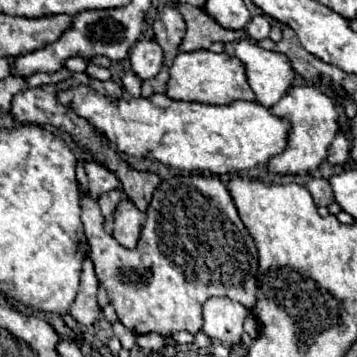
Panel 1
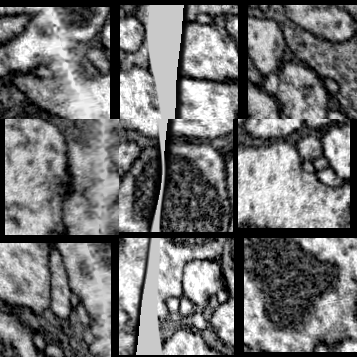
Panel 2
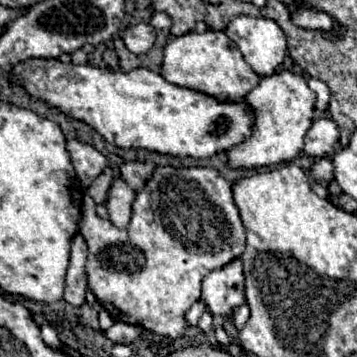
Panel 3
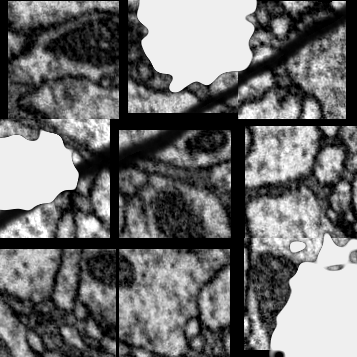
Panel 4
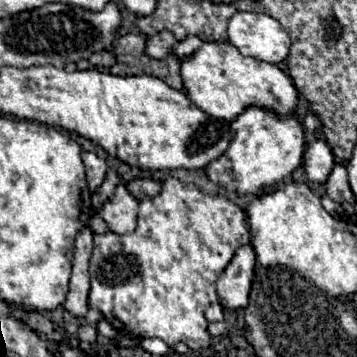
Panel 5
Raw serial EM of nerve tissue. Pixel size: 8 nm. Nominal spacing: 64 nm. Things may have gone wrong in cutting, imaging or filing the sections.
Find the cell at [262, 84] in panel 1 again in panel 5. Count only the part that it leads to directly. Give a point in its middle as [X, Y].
[256, 35]

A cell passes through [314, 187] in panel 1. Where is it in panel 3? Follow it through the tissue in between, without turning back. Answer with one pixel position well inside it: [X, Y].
[323, 171]

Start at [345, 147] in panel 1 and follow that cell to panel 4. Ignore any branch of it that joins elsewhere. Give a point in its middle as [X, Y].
[329, 166]

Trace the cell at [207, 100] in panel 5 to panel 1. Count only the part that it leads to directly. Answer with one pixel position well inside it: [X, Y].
[202, 77]

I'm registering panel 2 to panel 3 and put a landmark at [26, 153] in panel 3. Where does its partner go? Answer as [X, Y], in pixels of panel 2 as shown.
[24, 156]

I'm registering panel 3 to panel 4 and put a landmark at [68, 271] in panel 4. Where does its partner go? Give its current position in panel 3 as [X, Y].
[77, 268]

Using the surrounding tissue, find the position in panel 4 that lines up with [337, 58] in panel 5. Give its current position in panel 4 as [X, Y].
[333, 64]

